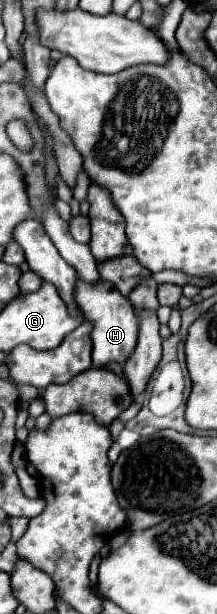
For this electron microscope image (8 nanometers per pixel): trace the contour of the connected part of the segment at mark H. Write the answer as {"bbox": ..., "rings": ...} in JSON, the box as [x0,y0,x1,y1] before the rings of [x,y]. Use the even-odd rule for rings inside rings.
{"bbox":[76,281,138,367],"rings":[[[78,281],[76,285],[76,303],[82,309],[84,317],[94,323],[92,329],[92,367],[106,367],[108,363],[124,363],[134,347],[136,347],[136,337],[138,337],[138,317],[126,297],[122,297],[110,283],[102,281],[98,289],[90,289],[90,285],[82,285]]]}

